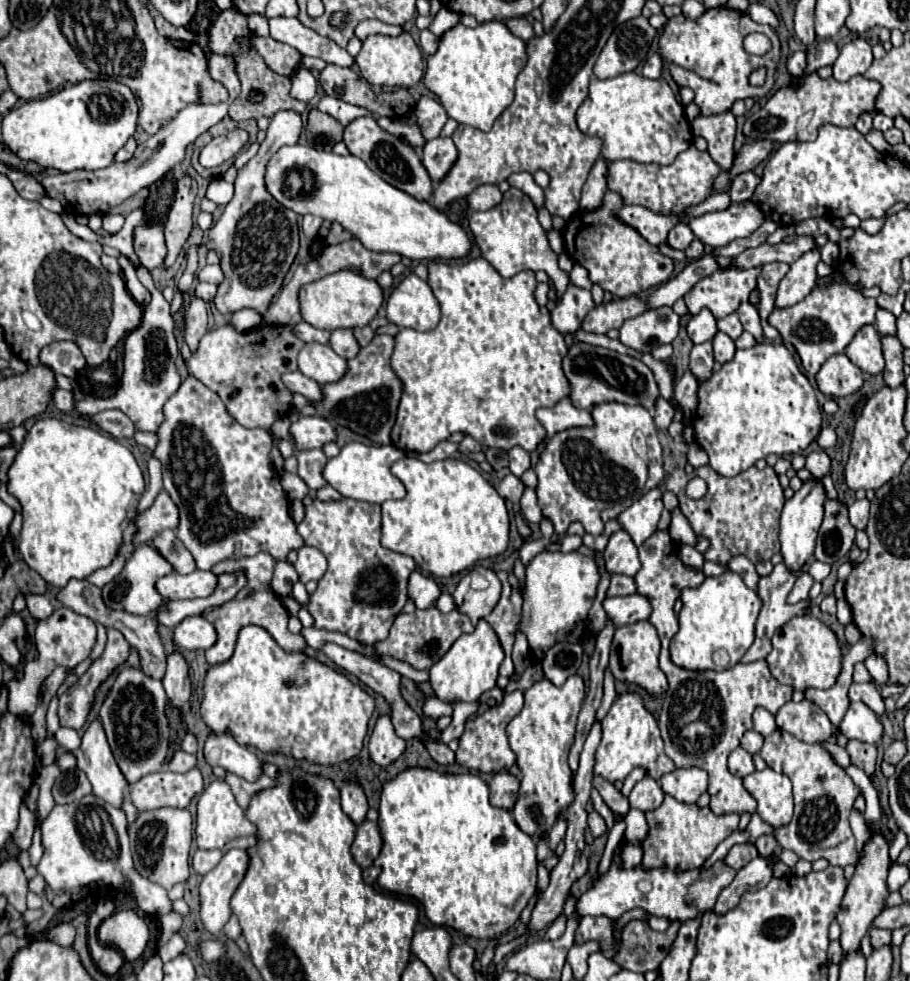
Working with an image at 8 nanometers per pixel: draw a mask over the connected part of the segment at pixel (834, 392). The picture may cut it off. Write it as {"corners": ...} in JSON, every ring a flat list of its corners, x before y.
{"corners":[[835,354,821,366,815,380,827,396,849,396,863,386,863,372,845,354]]}

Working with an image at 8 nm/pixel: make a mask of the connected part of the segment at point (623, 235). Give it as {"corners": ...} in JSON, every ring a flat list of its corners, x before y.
{"corners":[[607,190,597,210,579,210,563,228,563,240,567,254,589,272,589,280,599,284,615,298,629,298,631,294,645,292,659,286,673,276,673,260,661,254,661,250,649,244,635,228,621,222,617,212,623,200,617,192]]}

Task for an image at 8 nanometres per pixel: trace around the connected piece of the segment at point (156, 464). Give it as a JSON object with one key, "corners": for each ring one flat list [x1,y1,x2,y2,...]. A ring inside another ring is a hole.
{"corners":[[151,456,151,460,149,460,149,488,145,490,137,510,149,508,149,504,153,504,153,500,161,488,163,488,163,484,161,484,161,462,155,456]]}

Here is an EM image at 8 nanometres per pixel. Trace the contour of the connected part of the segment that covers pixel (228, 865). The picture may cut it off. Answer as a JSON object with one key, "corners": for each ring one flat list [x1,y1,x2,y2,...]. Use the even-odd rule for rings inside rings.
{"corners":[[231,848,221,862,203,876,201,892,201,920,211,934,219,934,231,916,229,900,237,884,245,878,249,868,249,852]]}

